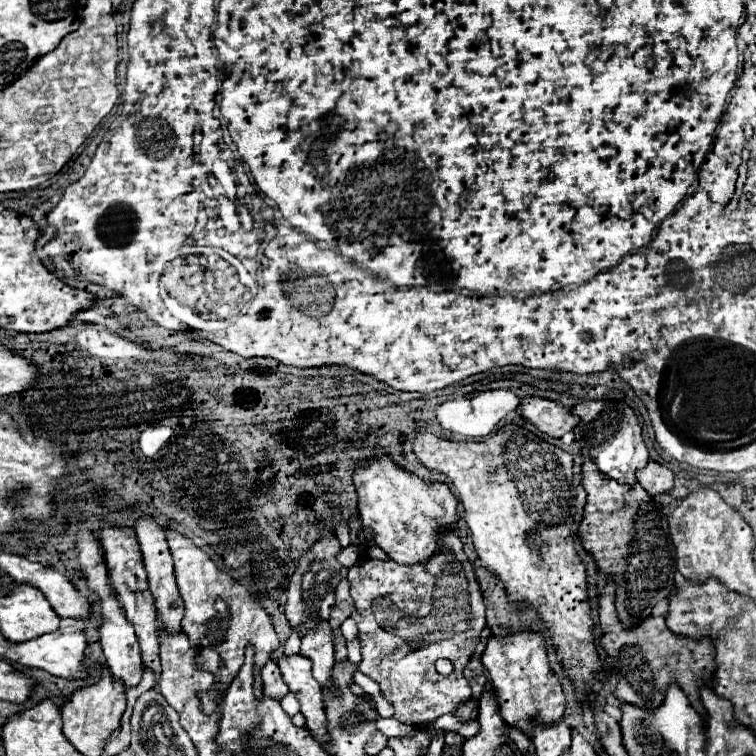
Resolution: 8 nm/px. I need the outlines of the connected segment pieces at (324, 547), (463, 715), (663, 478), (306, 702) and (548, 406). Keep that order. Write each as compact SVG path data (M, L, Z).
M329 529L321 531L323 539L315 543L315 547L305 553L299 559L299 567L295 575L291 577L291 585L287 589L287 605L285 605L285 617L289 625L299 633L299 637L313 631L321 621L329 619L329 613L335 605L335 587L341 581L341 563L337 561L337 553L341 551L341 545L337 537L331 535Z
M471 698L469 703L463 703L463 707L459 707L459 711L455 711L455 717L461 721L469 721L477 717L477 701Z
M649 461L635 475L637 475L637 481L641 483L641 487L649 495L661 495L661 493L665 493L665 491L669 491L673 487L673 473L671 473L671 469L659 465L655 461Z
M283 655L279 659L279 667L289 691L295 693L301 703L301 713L307 721L305 727L311 731L313 739L323 743L327 739L327 717L321 687L311 675L311 661L303 655Z
M525 397L519 405L521 415L531 421L541 433L549 437L563 437L565 433L573 431L579 423L579 417L565 409L561 403L539 399L539 397Z

